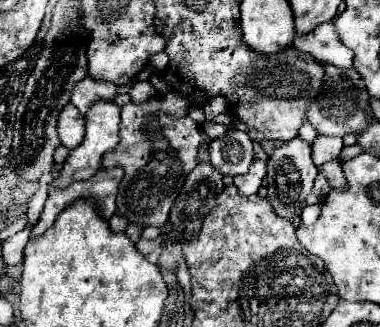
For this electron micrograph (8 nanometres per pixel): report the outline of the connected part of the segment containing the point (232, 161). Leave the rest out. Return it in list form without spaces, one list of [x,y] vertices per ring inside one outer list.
[[[229,131],[219,139],[209,143],[211,165],[223,175],[241,175],[247,173],[253,161],[253,141],[243,131]]]

